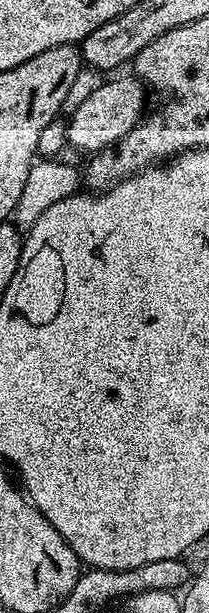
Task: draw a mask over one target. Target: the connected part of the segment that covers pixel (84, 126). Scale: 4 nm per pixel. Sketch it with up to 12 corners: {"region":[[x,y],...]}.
{"region":[[130,75],[96,86],[66,121],[69,148],[93,155],[142,120]]}

